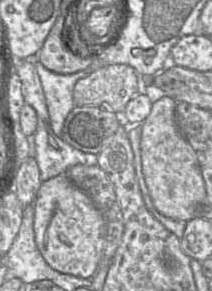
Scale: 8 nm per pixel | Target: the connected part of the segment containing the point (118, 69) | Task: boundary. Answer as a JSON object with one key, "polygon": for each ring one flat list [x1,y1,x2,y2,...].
{"polygon":[[112,64,79,79,73,89,75,106,108,107,122,113,138,91,138,72,127,64]]}

